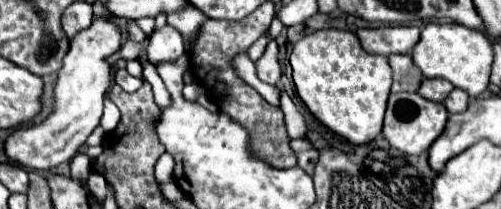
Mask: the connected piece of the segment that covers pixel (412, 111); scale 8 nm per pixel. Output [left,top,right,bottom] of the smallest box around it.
[384,93,448,155]

